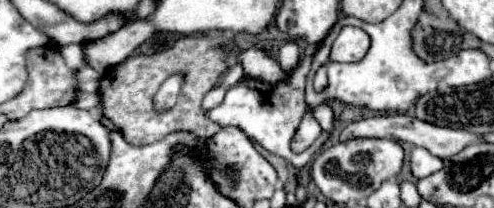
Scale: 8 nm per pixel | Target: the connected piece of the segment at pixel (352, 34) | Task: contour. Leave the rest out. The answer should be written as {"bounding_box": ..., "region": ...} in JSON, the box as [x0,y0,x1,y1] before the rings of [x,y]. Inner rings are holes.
{"bounding_box":[330,26,370,62],"region":[[[344,26],[338,34],[330,58],[336,62],[358,62],[370,48],[370,36],[354,26]]]}

